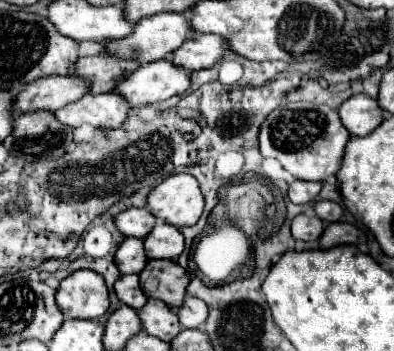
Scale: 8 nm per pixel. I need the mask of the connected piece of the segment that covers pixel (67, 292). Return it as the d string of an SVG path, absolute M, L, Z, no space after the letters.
M92 270L66 276L56 290L56 304L64 318L98 318L108 310L108 288Z

